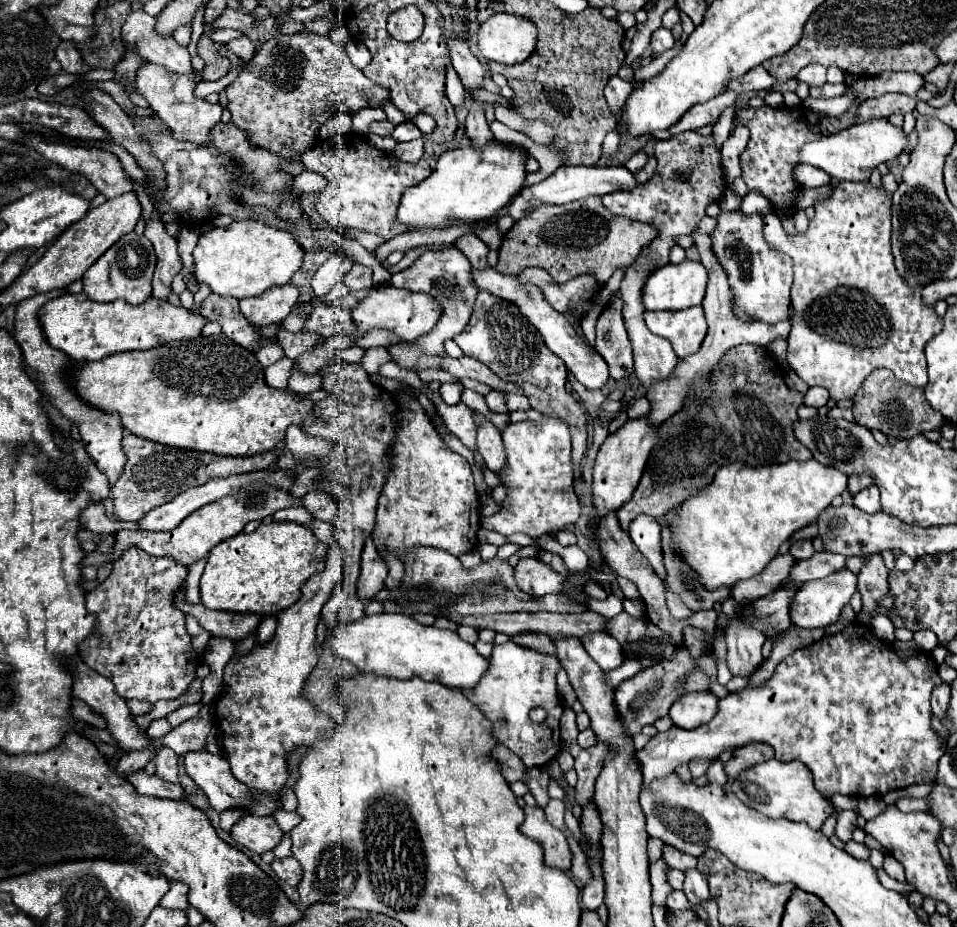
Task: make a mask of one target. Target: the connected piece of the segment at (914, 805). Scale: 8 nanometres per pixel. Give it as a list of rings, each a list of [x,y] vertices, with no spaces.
[[[900,799],[898,803],[900,803],[898,809],[900,809],[902,813],[910,813],[910,811],[926,811],[926,807],[928,807],[928,799],[908,799],[908,801]]]

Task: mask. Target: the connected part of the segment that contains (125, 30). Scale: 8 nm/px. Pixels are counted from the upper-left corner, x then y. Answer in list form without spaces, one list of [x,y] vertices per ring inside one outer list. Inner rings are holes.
[[[142,9],[132,11],[122,27],[122,39],[128,47],[138,47],[142,57],[150,63],[164,67],[170,73],[180,73],[192,79],[194,83],[204,81],[192,67],[188,49],[180,47],[174,39],[162,39],[154,35],[154,17],[146,15]]]

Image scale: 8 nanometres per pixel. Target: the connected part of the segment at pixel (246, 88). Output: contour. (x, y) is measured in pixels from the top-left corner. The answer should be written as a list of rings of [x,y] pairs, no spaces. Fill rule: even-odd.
[[[294,35],[298,37],[298,53],[280,65],[248,63],[238,77],[224,89],[232,123],[248,131],[250,141],[266,147],[288,159],[286,171],[298,175],[304,171],[302,163],[292,161],[292,155],[304,153],[318,135],[318,129],[338,111],[354,113],[364,107],[380,107],[388,99],[388,91],[378,87],[356,69],[346,49],[338,47],[326,35]]]

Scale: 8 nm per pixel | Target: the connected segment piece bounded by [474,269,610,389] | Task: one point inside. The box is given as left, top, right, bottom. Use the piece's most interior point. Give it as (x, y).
(589, 368)

